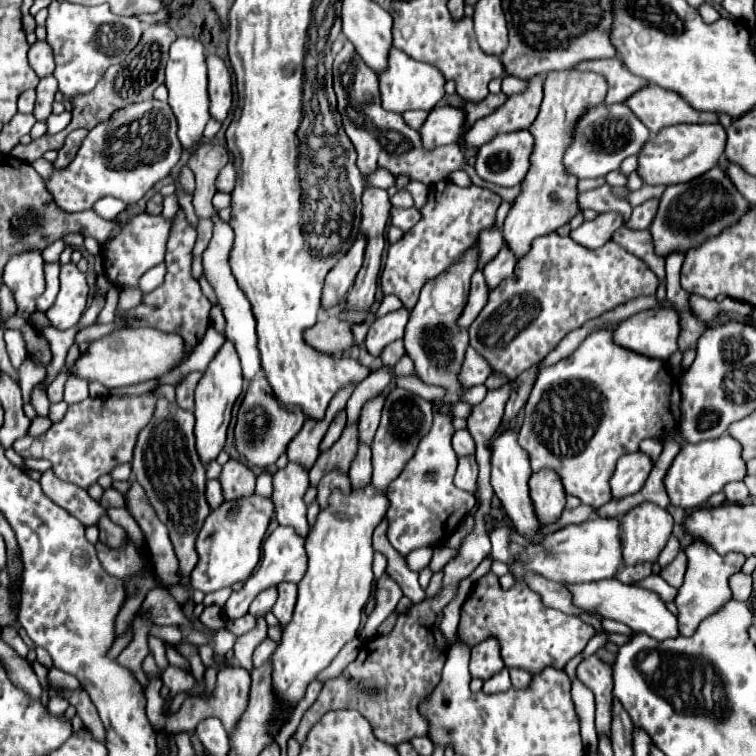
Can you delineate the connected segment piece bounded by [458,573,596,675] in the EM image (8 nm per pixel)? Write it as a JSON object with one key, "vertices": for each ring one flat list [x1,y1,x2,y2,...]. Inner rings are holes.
{"vertices":[[492,573,484,575,476,583,474,591,464,603,458,631,468,645,476,645,490,635,498,637,506,667,520,667,532,675,540,673,544,667,564,669,572,657,582,653,586,643,596,633,596,629,584,623,580,617,544,607,540,595,528,589,524,583,514,583,514,587,504,591,498,577]]}

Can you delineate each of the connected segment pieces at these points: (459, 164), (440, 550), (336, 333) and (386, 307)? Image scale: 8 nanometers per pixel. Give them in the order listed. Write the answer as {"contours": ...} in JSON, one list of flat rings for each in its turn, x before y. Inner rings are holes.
{"contours":[[[344,47,344,53,334,59,334,91,336,91,336,97,338,97,338,113,342,115,342,127,344,127,346,135,350,137,350,141,352,141,356,153,358,153,356,165,362,171,362,175,370,175,378,167,382,167,382,169,388,169,394,177,406,175,414,181,422,181,422,183,430,185,430,183,436,183,440,179,446,179,446,175,450,175,452,171,464,169,464,171,468,171,474,185,486,187,486,189,498,193,504,201,512,201,520,193,520,187,496,187,494,183,480,179,476,175,474,167,470,167,466,163,462,149,456,147,456,145,436,147,432,151,424,149,420,133,416,129,408,127,404,123,402,115,382,109,378,77,356,55,356,49,346,53,346,47],[346,71,356,71,348,87,346,87]],[[446,545,437,547,433,551,432,561,430,561,430,569,432,569,434,573,440,571,440,569,442,569,454,555,456,555,456,551]],[[320,317,320,321,306,329,304,333,306,343,312,343,322,353,342,355,354,347,354,333,352,325,336,319,336,317]],[[386,295,384,297,384,301,382,301,382,305,380,305,380,309,376,311,376,319,378,317,382,317,382,315,386,315,386,313,390,313,390,311,394,311,394,309,400,309,402,307,402,301,396,297,396,295]]]}

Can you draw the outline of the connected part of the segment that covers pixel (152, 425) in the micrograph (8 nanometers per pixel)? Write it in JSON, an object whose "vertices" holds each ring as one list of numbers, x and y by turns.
{"vertices":[[158,399,152,421,138,435,132,459,132,473,146,491,158,519,170,531,170,541,180,559,180,575,190,575,198,561,194,541,204,519,210,513,204,495,204,465,194,447,194,415,180,409,176,403,170,403,168,399]]}

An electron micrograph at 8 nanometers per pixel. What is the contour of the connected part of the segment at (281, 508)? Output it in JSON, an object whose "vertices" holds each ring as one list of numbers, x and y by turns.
{"vertices":[[296,463,278,469,272,481,272,503,274,515,280,525,294,527,300,537,306,537,310,527,306,521,306,503,304,493,308,489,308,473]]}

